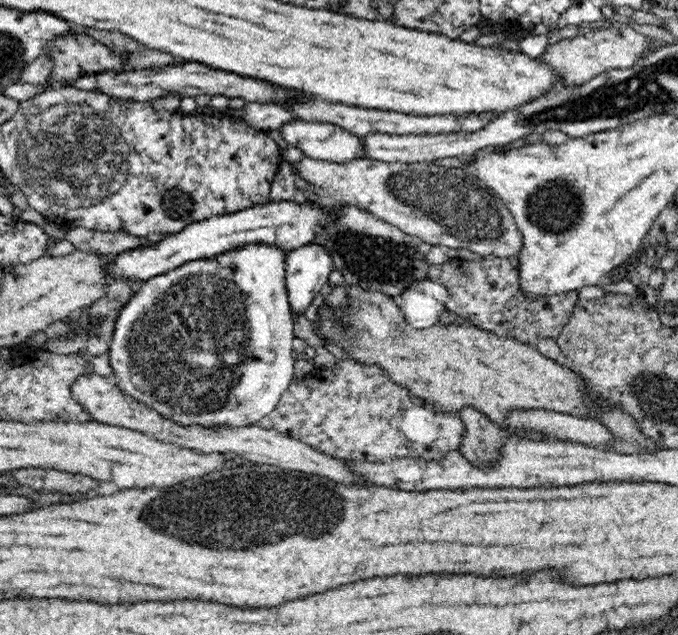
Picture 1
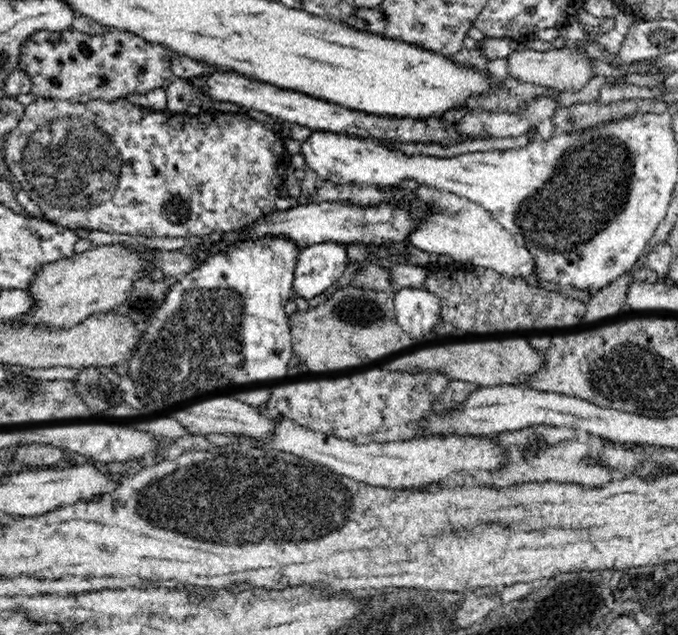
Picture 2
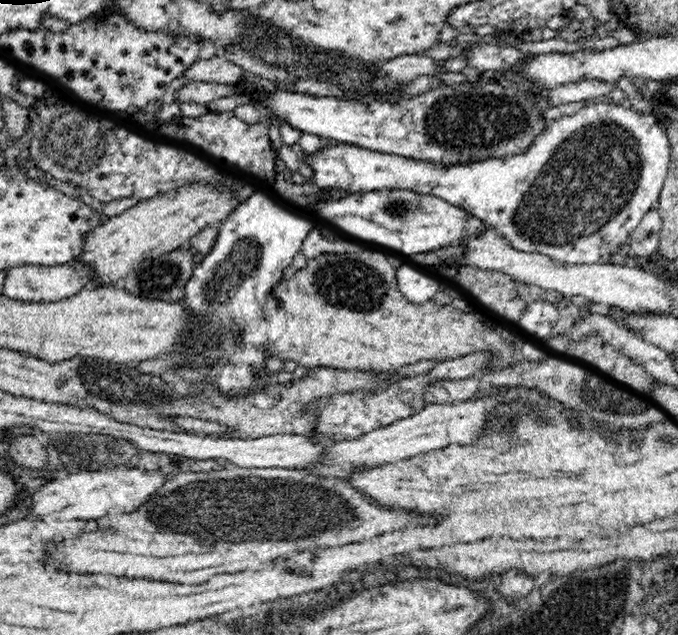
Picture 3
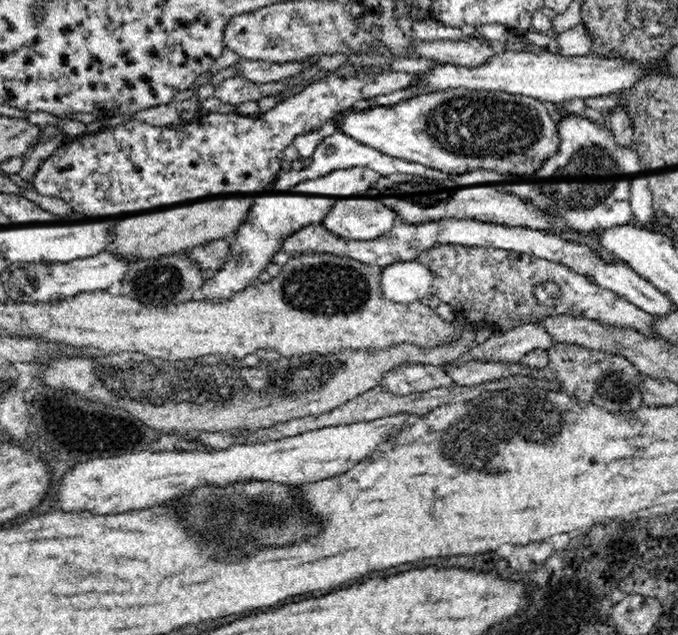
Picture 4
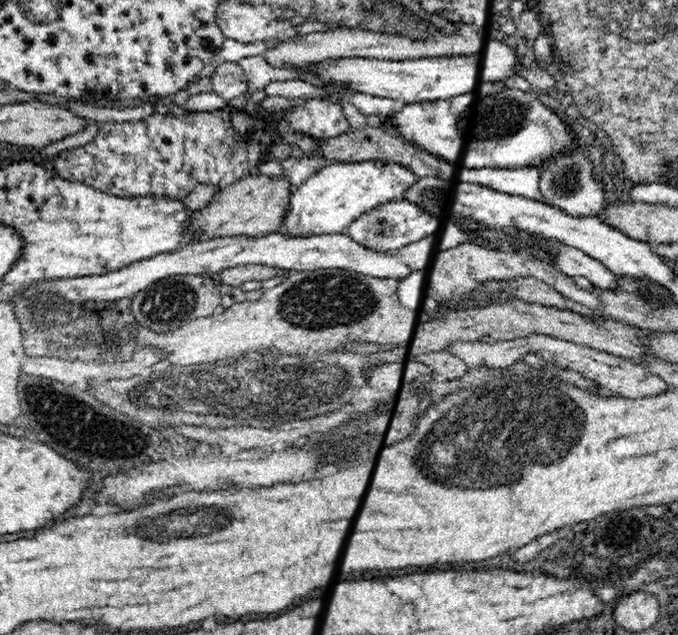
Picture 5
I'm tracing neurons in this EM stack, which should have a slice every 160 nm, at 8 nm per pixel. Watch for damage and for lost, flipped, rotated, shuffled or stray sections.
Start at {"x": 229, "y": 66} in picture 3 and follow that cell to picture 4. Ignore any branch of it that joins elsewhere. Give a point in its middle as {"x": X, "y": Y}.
{"x": 257, "y": 72}

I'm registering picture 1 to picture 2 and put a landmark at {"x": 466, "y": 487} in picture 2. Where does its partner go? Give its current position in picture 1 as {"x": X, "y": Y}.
{"x": 467, "y": 495}

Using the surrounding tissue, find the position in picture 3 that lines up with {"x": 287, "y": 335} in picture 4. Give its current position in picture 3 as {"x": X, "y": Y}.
{"x": 298, "y": 337}

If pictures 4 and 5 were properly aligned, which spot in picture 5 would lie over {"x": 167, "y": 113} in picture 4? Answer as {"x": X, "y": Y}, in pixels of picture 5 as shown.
{"x": 173, "y": 103}

